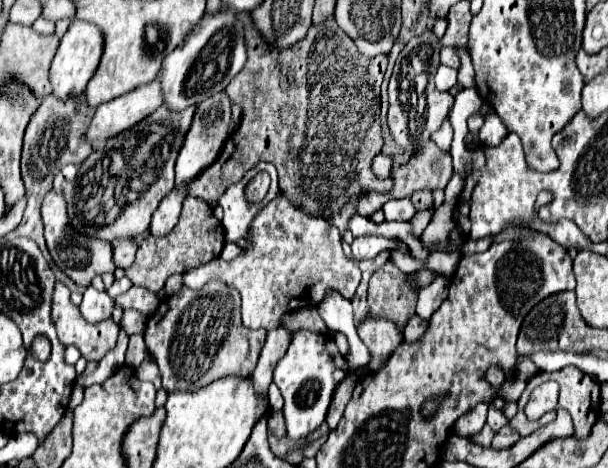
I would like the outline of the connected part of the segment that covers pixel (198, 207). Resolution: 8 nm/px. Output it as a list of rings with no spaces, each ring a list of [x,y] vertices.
[[[188,197],[184,201],[180,221],[170,235],[166,237],[150,235],[140,243],[132,267],[126,269],[126,277],[132,281],[132,285],[140,285],[156,293],[164,287],[170,275],[186,273],[202,263],[210,263],[220,255],[222,247],[224,247],[224,231],[220,221],[214,217],[210,205],[196,197]]]

